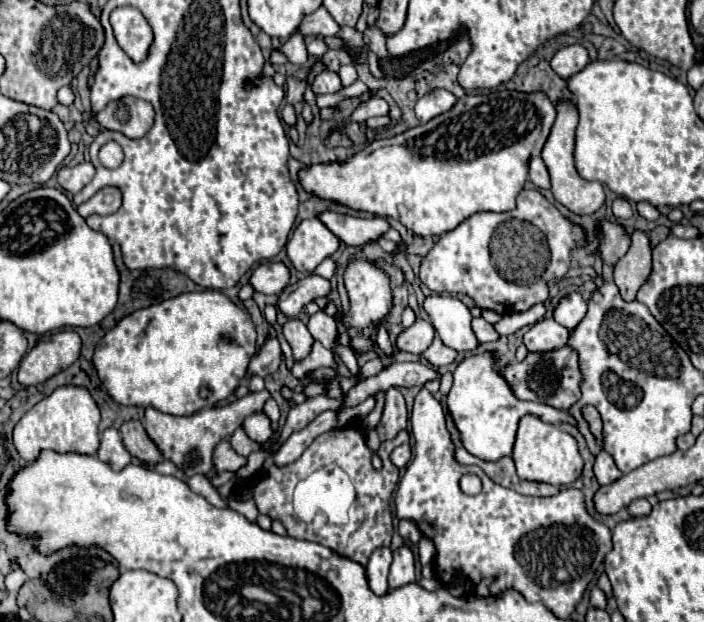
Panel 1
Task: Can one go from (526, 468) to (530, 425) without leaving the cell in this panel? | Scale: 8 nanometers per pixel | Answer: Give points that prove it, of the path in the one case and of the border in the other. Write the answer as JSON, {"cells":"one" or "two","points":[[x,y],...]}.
{"cells":"one","points":[[524,467]]}

